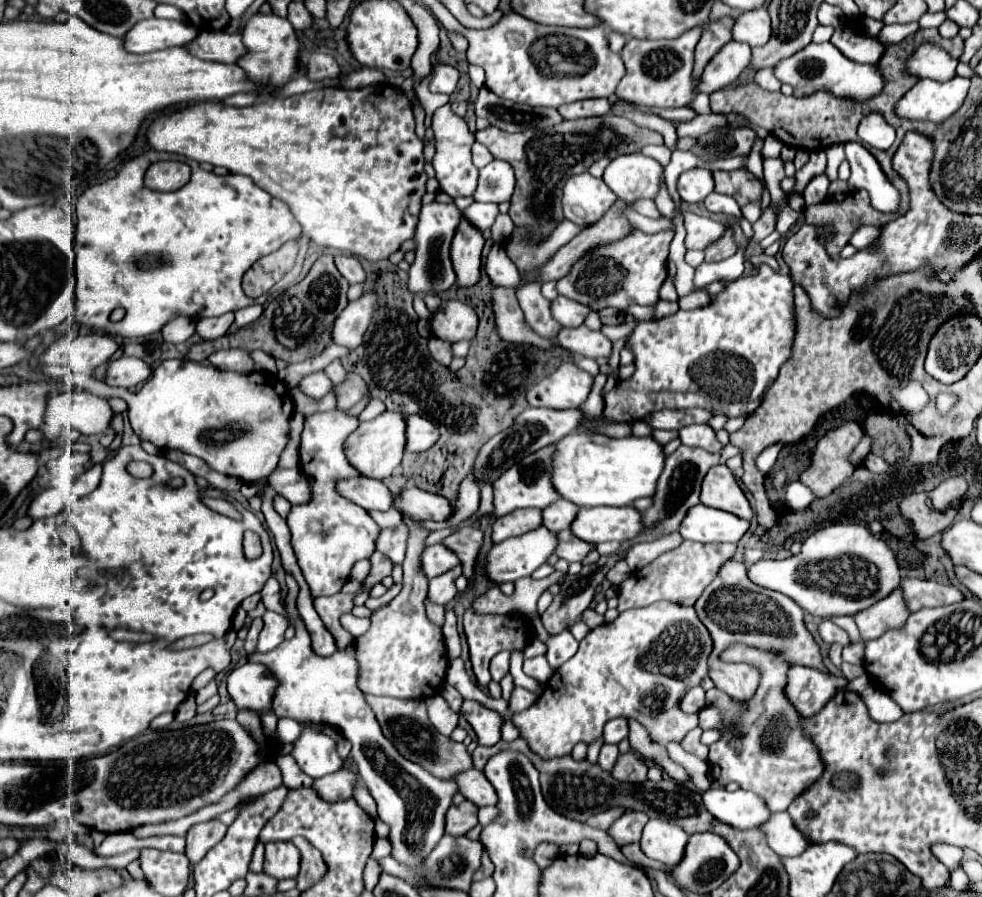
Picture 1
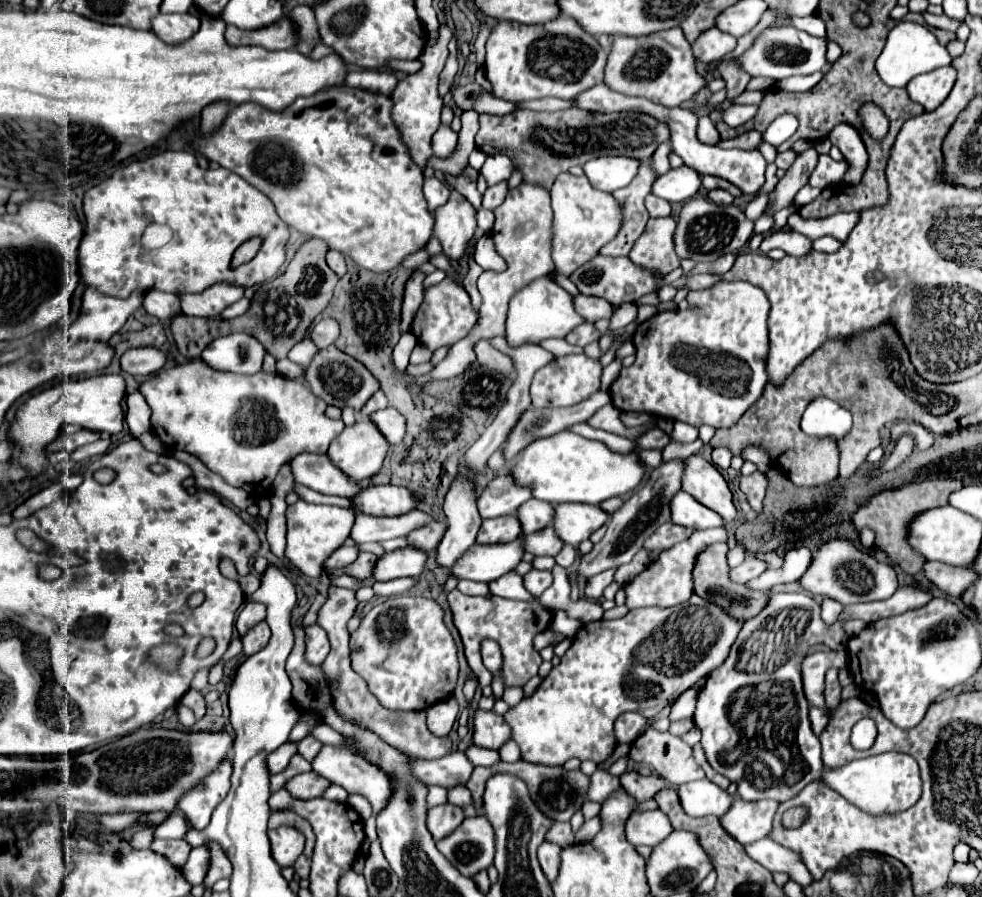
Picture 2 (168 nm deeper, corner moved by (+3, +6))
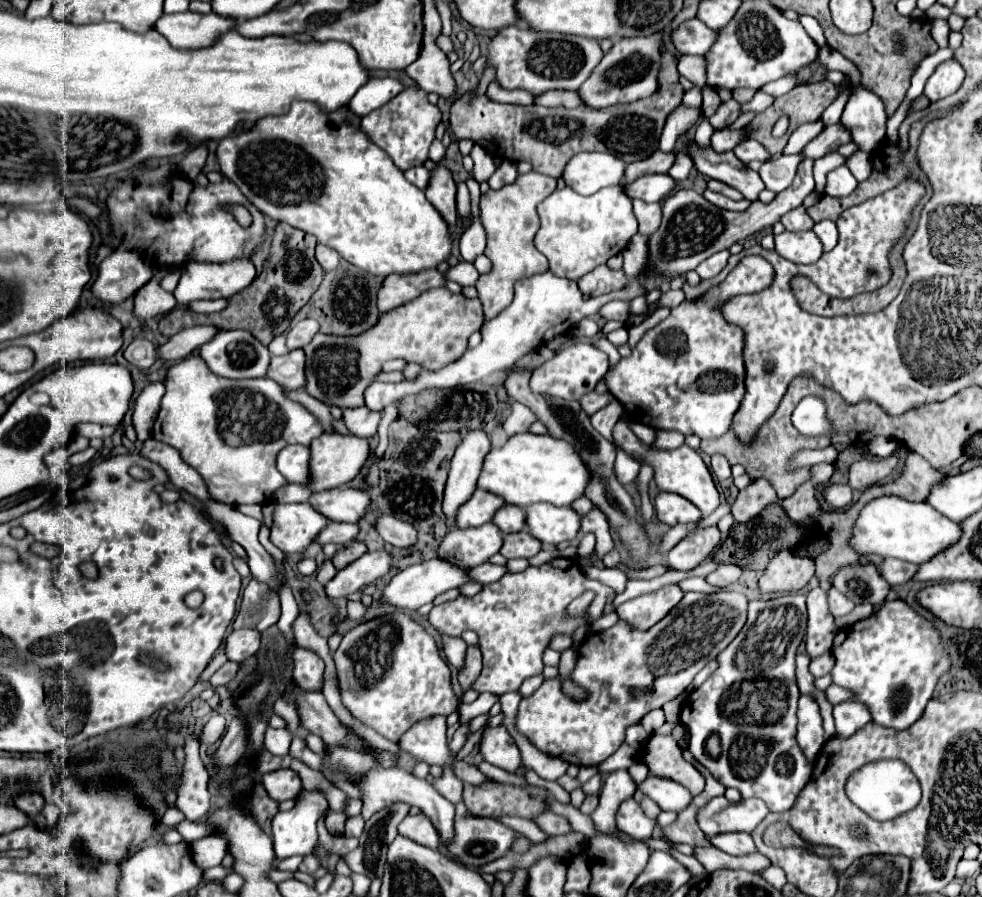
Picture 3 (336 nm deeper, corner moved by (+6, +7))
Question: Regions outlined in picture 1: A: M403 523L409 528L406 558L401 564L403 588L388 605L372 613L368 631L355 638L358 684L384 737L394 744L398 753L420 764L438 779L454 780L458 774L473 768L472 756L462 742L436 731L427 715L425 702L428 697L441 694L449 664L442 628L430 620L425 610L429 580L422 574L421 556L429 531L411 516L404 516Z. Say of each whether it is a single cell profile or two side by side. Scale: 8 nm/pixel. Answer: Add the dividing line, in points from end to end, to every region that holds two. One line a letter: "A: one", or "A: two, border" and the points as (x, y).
A: two, border (365, 694), (395, 698), (424, 700)

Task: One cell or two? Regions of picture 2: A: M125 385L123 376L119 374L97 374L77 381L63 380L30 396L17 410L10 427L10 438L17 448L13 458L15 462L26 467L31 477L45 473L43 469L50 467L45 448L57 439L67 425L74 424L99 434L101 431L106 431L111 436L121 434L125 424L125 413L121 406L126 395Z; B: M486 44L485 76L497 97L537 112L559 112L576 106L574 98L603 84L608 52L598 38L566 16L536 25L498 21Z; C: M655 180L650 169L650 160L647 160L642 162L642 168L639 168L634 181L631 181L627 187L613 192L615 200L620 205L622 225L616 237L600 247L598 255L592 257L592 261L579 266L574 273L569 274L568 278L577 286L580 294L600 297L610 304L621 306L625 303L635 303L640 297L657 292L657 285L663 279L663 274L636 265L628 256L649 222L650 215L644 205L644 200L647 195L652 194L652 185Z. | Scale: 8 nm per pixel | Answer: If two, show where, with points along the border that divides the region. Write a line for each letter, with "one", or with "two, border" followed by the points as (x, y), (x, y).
A: one
B: two, border (573, 99), (544, 97), (524, 100), (516, 104)
C: two, border (598, 254), (613, 256), (627, 256)

